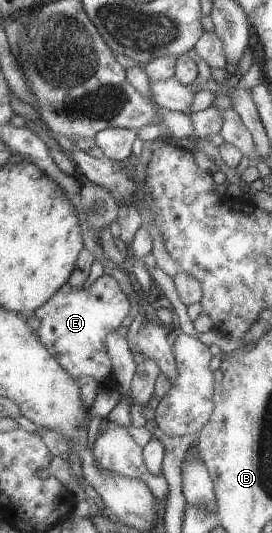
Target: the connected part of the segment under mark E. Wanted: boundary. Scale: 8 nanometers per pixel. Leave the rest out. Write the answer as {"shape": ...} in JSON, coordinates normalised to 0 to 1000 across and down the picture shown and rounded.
{"shape":[[[390,507],[309,544],[235,531],[162,570],[121,582],[147,602],[125,623],[162,653],[290,720],[298,756],[316,771],[335,764],[360,732],[419,719],[408,675],[382,653],[379,634],[434,615],[478,582],[471,572],[471,557]]]}

